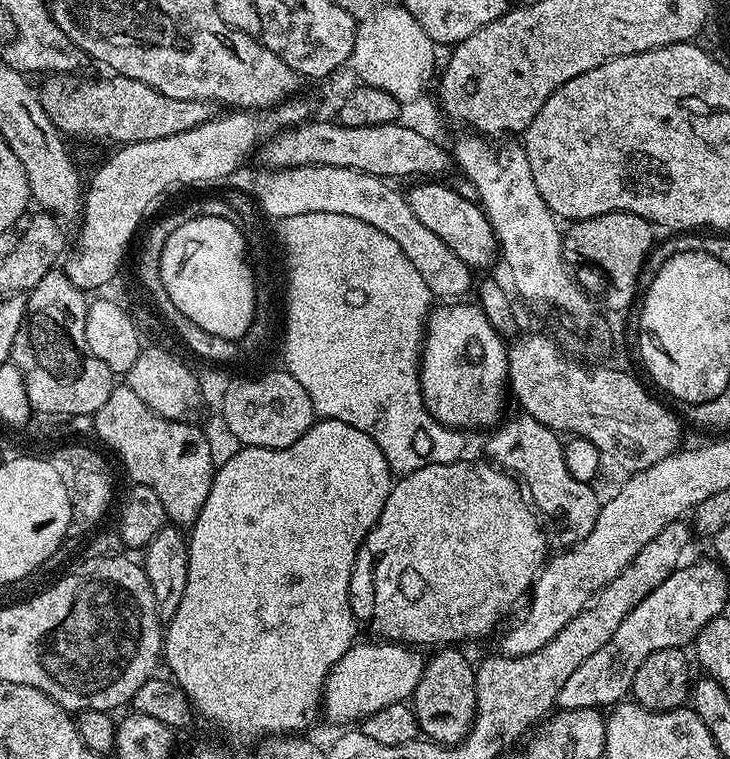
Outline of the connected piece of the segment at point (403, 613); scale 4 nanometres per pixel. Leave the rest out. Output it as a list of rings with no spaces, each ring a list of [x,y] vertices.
[[[461,458],[455,464],[422,466],[422,470],[401,475],[393,483],[390,494],[386,498],[386,506],[382,506],[382,514],[369,532],[366,541],[366,552],[376,559],[376,565],[372,568],[372,628],[380,635],[377,637],[388,642],[399,642],[405,646],[417,646],[416,644],[456,646],[461,643],[459,640],[480,640],[495,630],[496,623],[520,599],[523,601],[529,595],[532,585],[536,582],[536,575],[544,567],[546,557],[549,555],[548,544],[544,541],[544,532],[540,529],[535,514],[531,512],[533,509],[521,485],[503,468],[497,468],[491,462],[483,463],[471,464],[468,458]]]

